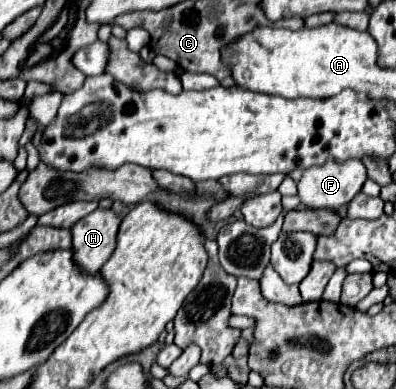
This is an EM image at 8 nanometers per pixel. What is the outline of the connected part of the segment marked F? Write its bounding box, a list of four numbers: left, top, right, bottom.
[299,159,367,207]

